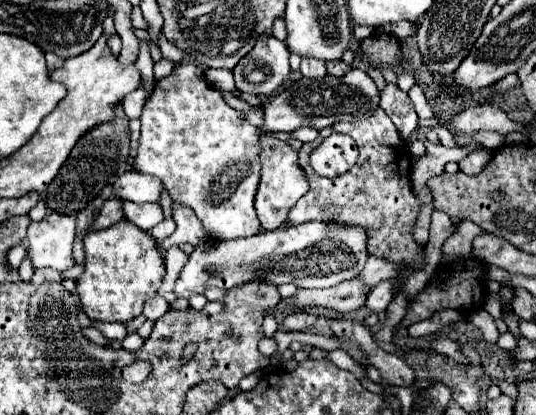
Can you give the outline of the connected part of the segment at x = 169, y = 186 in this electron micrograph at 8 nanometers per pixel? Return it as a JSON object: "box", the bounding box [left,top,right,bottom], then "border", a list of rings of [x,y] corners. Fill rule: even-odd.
{"box":[134,62,262,240],"border":[[[194,62],[176,64],[166,78],[160,78],[154,86],[152,96],[144,104],[140,122],[142,134],[134,170],[162,178],[170,198],[174,202],[190,206],[202,226],[216,240],[234,240],[260,232],[260,220],[254,210],[254,196],[262,172],[260,130],[224,102],[222,92],[206,82],[202,66]]]}

